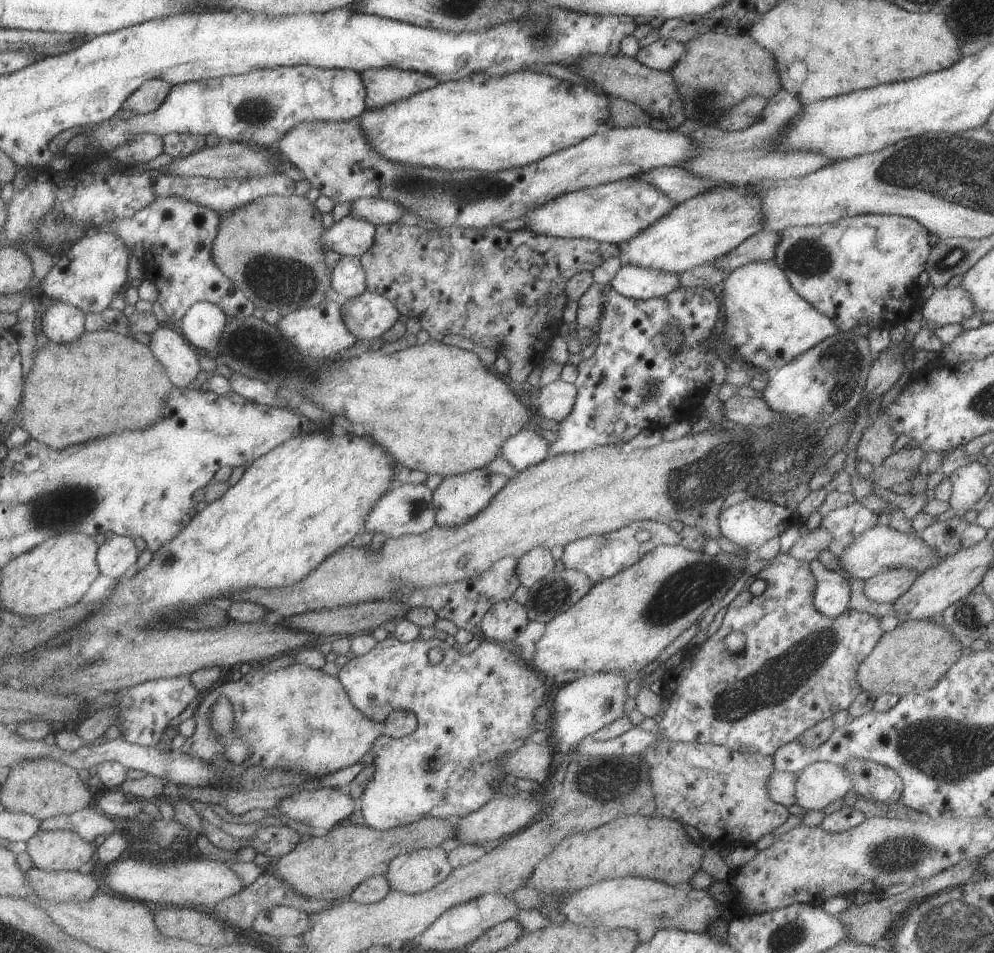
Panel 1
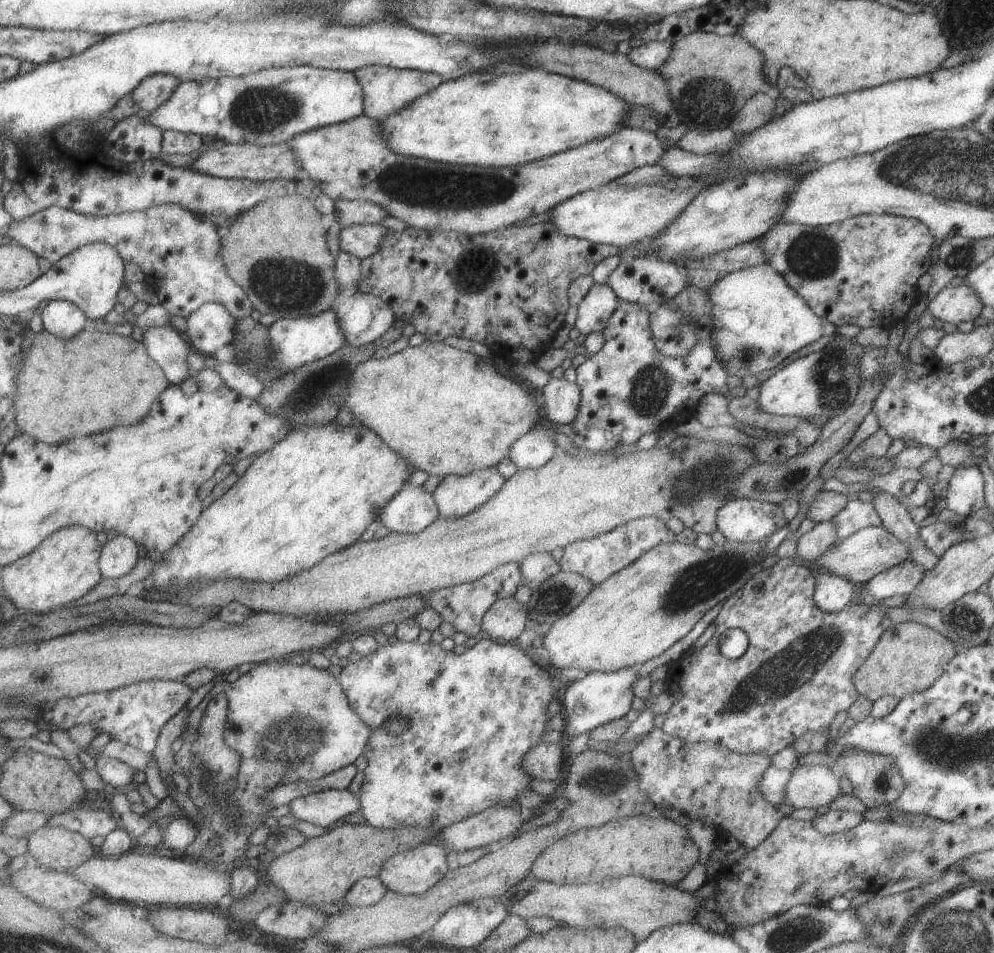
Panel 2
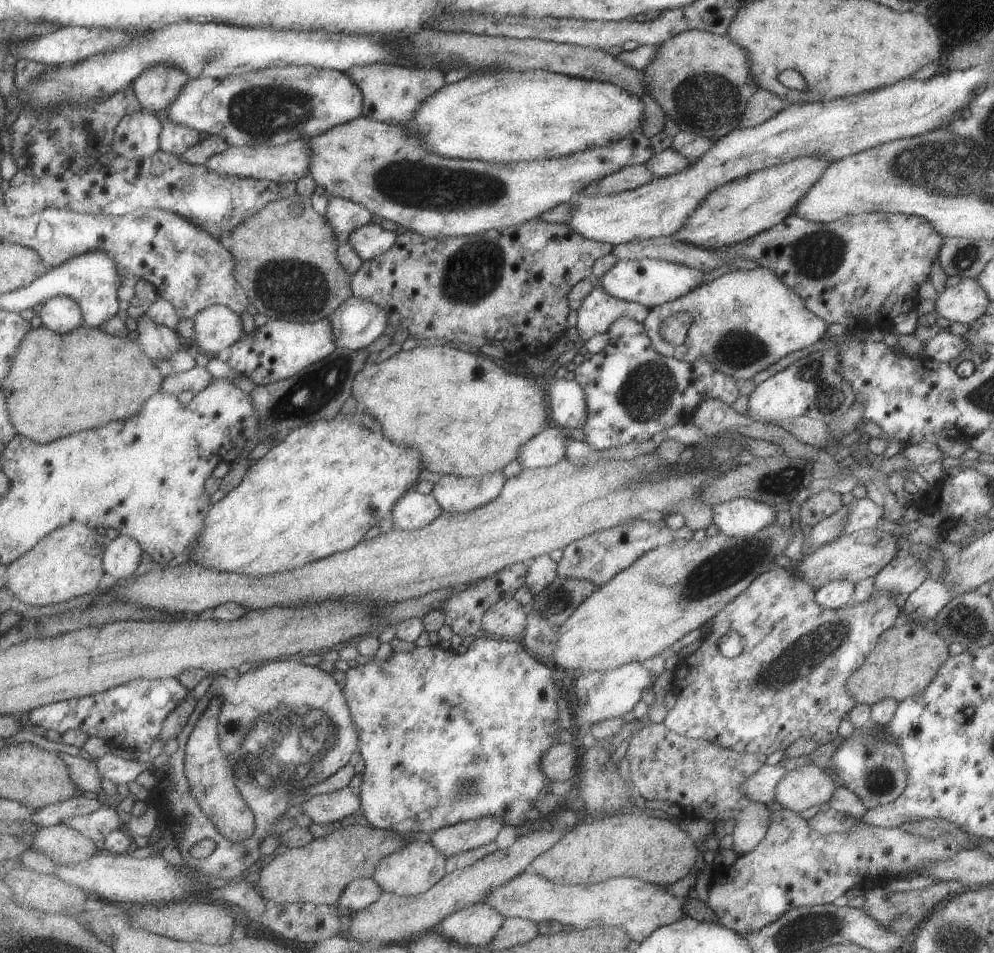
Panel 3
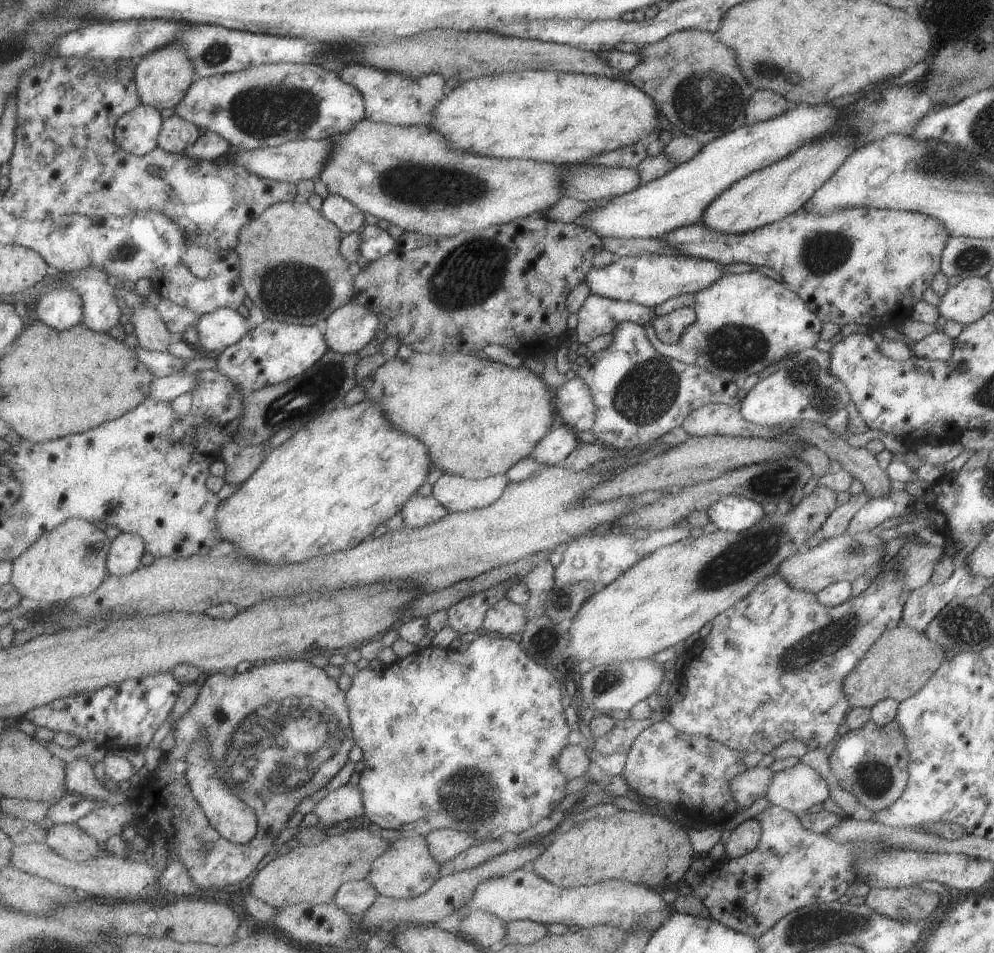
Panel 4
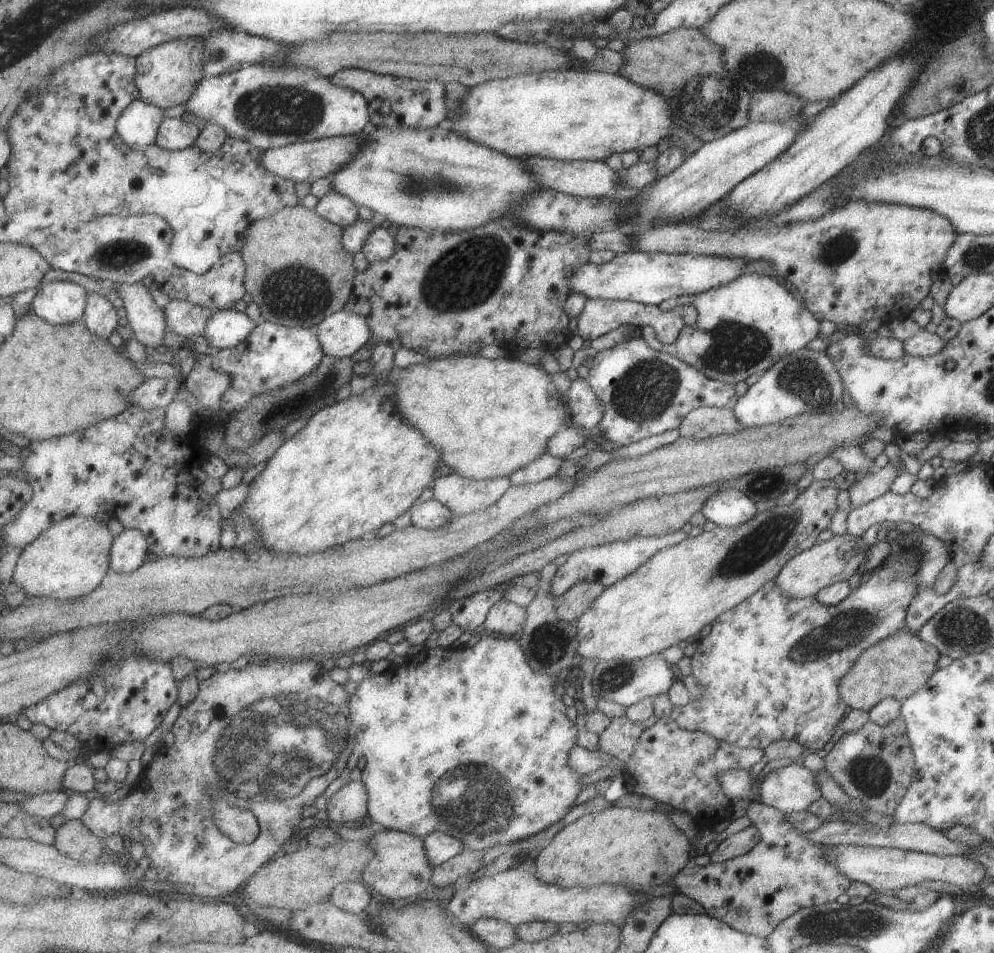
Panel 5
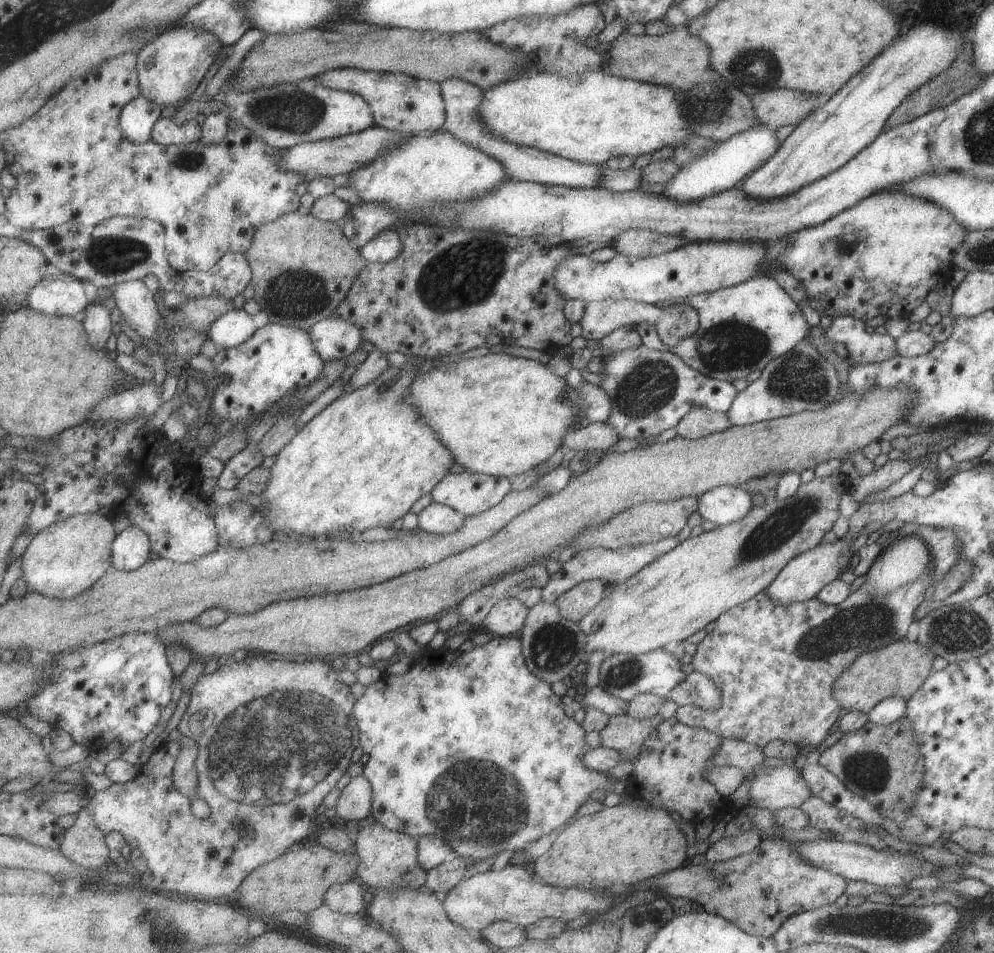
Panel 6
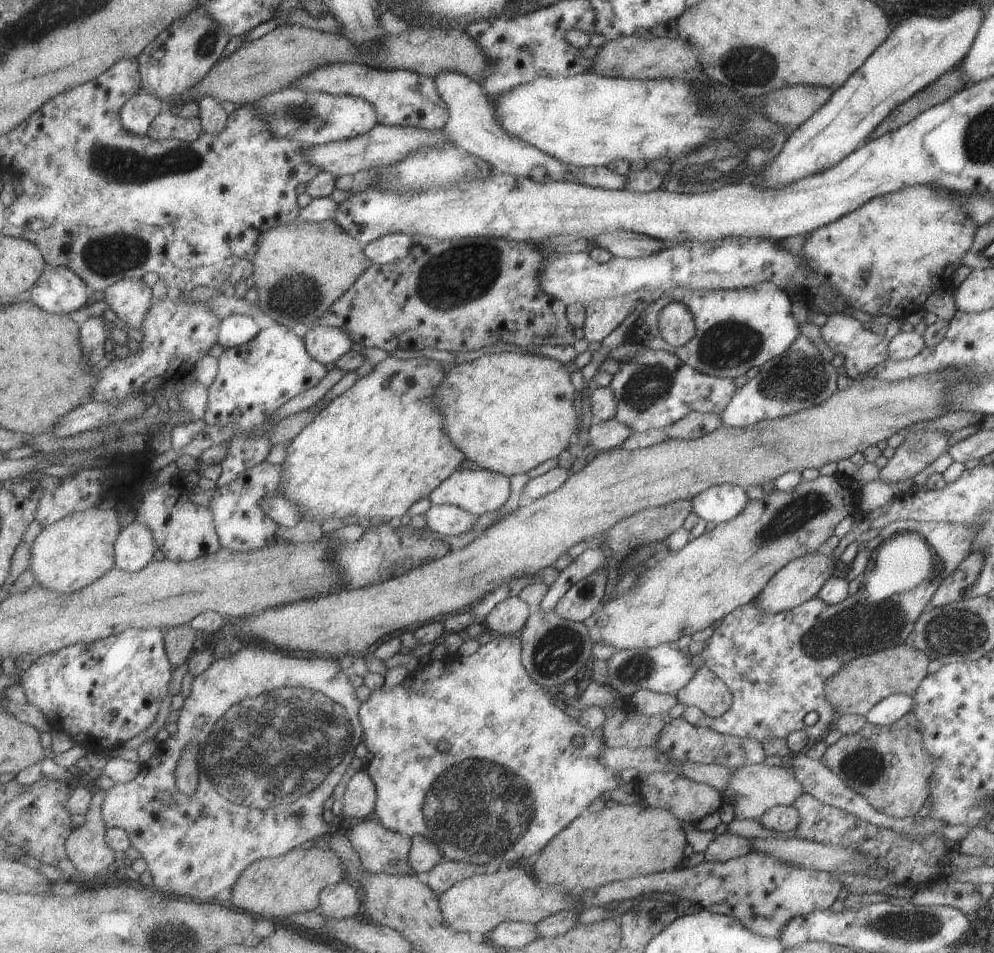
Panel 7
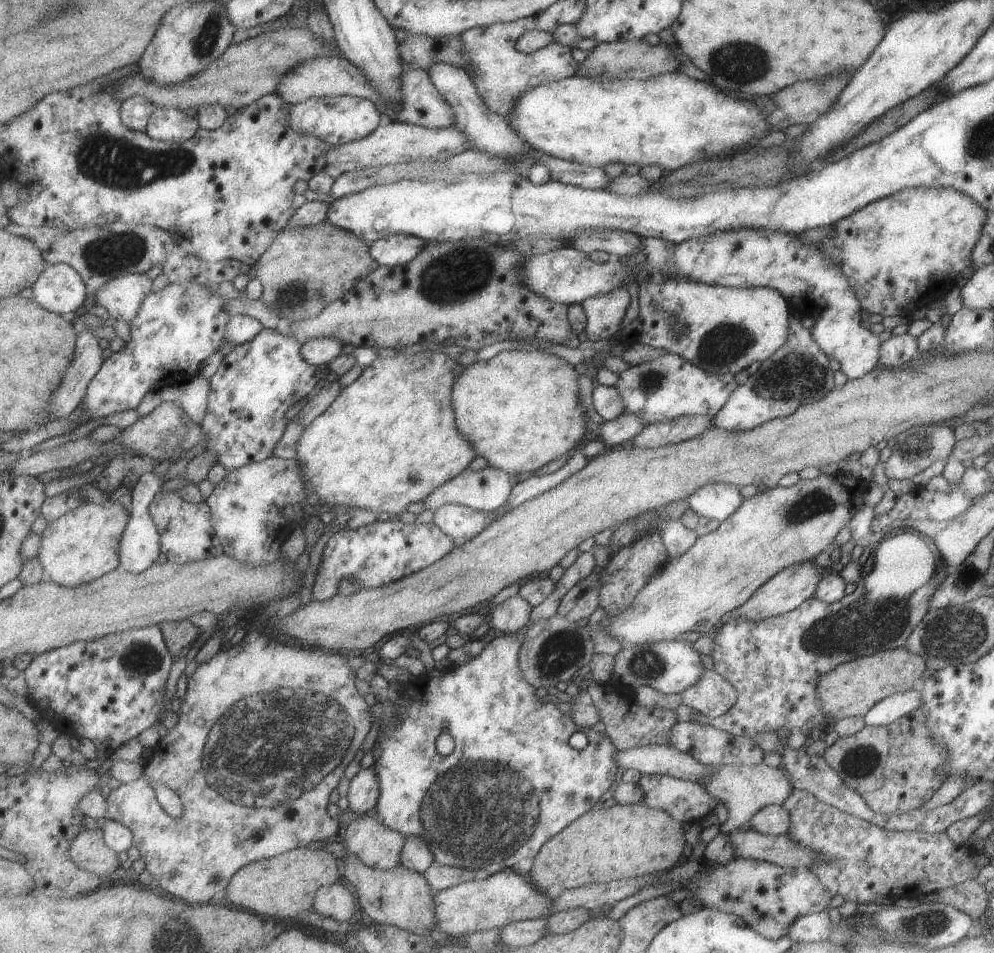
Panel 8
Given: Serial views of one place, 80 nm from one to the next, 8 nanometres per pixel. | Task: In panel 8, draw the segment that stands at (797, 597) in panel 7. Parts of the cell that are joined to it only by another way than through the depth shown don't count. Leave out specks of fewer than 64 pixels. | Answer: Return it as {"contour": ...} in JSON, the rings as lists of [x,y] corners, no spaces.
{"contour":[[[813,561],[793,563],[781,569],[777,574],[769,578],[769,580],[766,580],[743,604],[726,612],[721,616],[720,620],[726,623],[727,621],[741,617],[742,619],[757,622],[767,617],[774,617],[789,612],[797,608],[797,605],[801,604],[802,600],[812,596],[818,580],[825,572],[815,565]]]}

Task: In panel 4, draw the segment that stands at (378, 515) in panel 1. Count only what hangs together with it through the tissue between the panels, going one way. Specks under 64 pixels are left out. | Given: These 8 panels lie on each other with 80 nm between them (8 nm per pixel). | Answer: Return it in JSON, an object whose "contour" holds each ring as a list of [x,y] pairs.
{"contour":[[[413,495],[402,507],[400,514],[403,517],[403,524],[411,528],[419,528],[434,523],[448,513],[432,495],[422,497]]]}

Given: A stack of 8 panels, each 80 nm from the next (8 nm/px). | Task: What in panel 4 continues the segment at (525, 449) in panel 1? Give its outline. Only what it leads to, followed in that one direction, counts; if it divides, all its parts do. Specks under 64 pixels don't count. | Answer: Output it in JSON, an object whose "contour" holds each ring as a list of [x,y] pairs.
{"contour":[[[557,423],[542,439],[539,439],[529,457],[541,464],[561,464],[578,442],[577,433],[573,428]]]}

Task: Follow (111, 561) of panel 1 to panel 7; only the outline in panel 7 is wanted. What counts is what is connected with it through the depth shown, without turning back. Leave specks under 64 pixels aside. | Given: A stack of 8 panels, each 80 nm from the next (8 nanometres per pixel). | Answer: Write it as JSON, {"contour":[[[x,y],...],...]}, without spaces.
{"contour":[[[135,516],[116,536],[114,566],[124,571],[137,572],[152,560],[155,550],[152,532]]]}

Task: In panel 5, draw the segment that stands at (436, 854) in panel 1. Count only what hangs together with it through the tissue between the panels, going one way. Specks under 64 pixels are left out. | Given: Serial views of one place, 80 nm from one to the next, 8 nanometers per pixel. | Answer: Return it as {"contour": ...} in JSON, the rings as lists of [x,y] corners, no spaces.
{"contour":[[[375,827],[374,834],[368,840],[368,847],[372,850],[372,857],[361,871],[361,882],[367,888],[373,888],[389,902],[415,900],[430,888],[428,882],[432,866],[426,858],[422,838]]]}

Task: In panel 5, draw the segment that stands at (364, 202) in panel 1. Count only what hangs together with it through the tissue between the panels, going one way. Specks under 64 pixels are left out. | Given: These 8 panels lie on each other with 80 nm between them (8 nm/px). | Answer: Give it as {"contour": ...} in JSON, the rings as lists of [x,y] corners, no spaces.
{"contour":[[[333,190],[318,198],[317,204],[312,208],[312,211],[317,216],[341,228],[348,227],[358,217],[356,204],[351,202],[350,198]]]}

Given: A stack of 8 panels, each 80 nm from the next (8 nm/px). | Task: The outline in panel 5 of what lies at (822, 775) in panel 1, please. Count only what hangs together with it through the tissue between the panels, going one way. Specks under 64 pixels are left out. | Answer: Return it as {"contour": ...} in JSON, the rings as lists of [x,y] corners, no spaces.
{"contour":[[[795,763],[769,772],[759,784],[758,793],[761,803],[782,813],[805,811],[811,802],[821,797],[819,789],[814,783],[814,774]]]}

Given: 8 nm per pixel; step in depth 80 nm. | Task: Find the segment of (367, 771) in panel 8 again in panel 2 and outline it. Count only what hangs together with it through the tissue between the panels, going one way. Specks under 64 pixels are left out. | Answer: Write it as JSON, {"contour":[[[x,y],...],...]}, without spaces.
{"contour":[[[329,789],[308,794],[290,800],[288,805],[289,813],[294,818],[327,829],[360,808],[357,795],[347,789]]]}

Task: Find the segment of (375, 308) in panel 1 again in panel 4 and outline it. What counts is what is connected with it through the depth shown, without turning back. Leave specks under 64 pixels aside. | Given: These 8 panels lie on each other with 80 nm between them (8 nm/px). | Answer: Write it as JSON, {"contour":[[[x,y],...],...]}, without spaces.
{"contour":[[[351,302],[336,308],[320,326],[327,348],[342,355],[356,353],[378,330],[375,315]]]}

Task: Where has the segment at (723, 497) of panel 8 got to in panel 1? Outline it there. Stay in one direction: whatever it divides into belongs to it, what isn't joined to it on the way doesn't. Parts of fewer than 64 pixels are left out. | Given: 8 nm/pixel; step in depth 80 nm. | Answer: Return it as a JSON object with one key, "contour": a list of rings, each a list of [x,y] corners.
{"contour":[[[745,499],[725,507],[718,514],[720,534],[741,548],[754,550],[766,540],[780,536],[791,524],[798,522],[796,515],[791,514],[783,504],[763,499]]]}

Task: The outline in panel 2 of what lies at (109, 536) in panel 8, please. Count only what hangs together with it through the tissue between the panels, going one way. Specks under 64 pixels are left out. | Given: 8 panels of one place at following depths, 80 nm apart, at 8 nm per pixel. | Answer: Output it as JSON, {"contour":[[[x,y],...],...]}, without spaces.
{"contour":[[[66,526],[46,536],[30,553],[14,560],[1,569],[1,580],[4,595],[19,610],[31,613],[47,613],[61,608],[67,602],[73,602],[83,596],[101,580],[98,558],[102,545],[95,539],[95,533],[82,526]]]}

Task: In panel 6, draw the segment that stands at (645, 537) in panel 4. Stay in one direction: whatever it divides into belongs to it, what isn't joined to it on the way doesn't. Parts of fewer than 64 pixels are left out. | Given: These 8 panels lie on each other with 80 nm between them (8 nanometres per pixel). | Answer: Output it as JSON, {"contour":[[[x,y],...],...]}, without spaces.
{"contour":[[[675,536],[665,537],[657,542],[644,545],[629,545],[622,547],[621,550],[606,549],[603,547],[591,547],[579,550],[570,560],[563,563],[557,571],[551,574],[546,586],[541,588],[542,600],[553,603],[566,590],[573,588],[578,582],[588,581],[589,579],[601,579],[605,583],[622,583],[626,578],[641,570],[643,566],[655,560],[660,554],[665,554],[668,550],[671,550],[677,543],[678,540]]]}

